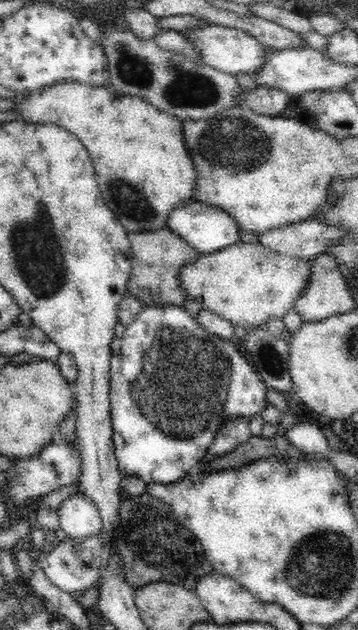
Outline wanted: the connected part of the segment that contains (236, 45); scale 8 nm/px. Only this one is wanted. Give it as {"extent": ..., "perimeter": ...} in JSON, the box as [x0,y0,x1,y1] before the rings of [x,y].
{"extent":[198,25,278,78],"perimeter":[[[202,25],[199,30],[198,36],[200,36],[200,46],[203,46],[205,64],[225,74],[243,73],[255,78],[261,74],[265,64],[269,62],[269,56],[278,52],[276,48],[264,46],[258,36],[253,36],[245,30],[239,30],[238,27]]]}

